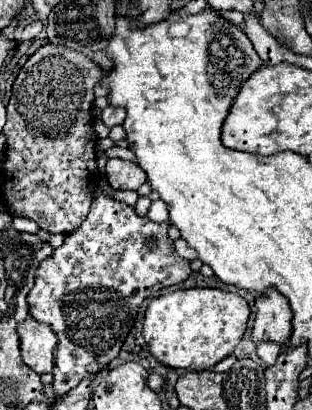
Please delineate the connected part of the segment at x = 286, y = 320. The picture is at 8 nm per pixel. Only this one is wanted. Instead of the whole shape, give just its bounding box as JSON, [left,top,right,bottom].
[253,287,291,343]

